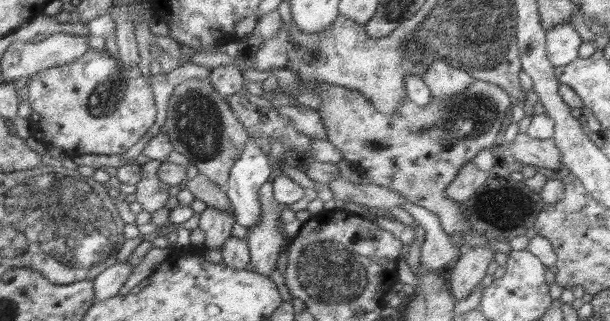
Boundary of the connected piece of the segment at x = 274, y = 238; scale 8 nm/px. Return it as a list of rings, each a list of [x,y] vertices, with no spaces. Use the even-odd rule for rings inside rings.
[[[267,181],[260,187],[262,214],[257,226],[248,229],[245,239],[250,251],[252,271],[265,277],[273,277],[276,262],[284,242],[279,218],[285,205],[274,198],[272,182]]]

